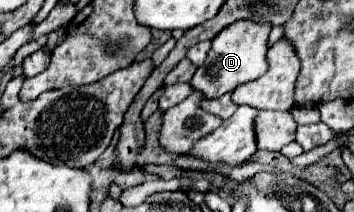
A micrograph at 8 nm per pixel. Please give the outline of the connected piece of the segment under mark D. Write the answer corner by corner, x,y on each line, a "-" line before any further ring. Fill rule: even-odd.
240,19
232,25
224,27
214,39
212,49
202,67
194,73
190,85
196,91
202,91
208,99
216,99
228,91
234,91
238,85
258,79
268,69
268,35
272,31
272,23
258,23
252,19

